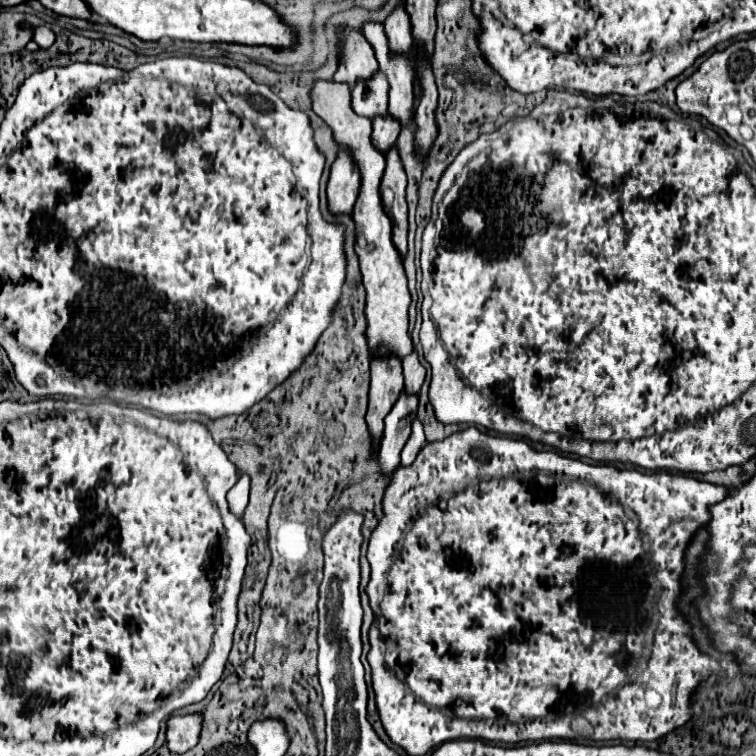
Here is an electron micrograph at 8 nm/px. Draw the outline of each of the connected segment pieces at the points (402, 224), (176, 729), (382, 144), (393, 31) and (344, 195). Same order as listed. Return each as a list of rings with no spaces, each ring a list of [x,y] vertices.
[[[392,148],[386,156],[386,170],[380,184],[380,198],[386,216],[392,220],[392,240],[402,256],[406,256],[406,232],[408,232],[408,210],[406,210],[406,174],[398,148]]]
[[[198,714],[172,716],[168,720],[168,732],[166,732],[166,740],[168,740],[170,752],[184,754],[192,746],[196,746],[200,730],[202,730],[200,722],[202,722],[202,718]]]
[[[376,116],[376,120],[372,120],[374,124],[374,132],[372,132],[372,140],[376,144],[376,148],[380,152],[386,152],[388,148],[394,146],[398,134],[400,134],[400,120],[394,120],[394,116]]]
[[[400,2],[388,14],[384,28],[386,28],[386,36],[388,36],[392,52],[410,52],[414,40],[412,40],[412,26],[408,24],[408,12],[404,2]]]
[[[340,150],[336,162],[332,164],[330,170],[330,180],[328,180],[328,206],[334,214],[350,214],[352,206],[358,198],[360,190],[360,170],[356,168],[356,162],[352,160],[350,152]]]

